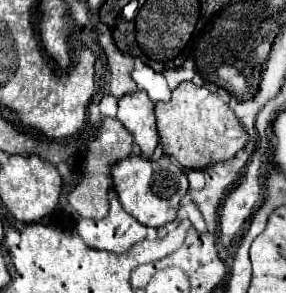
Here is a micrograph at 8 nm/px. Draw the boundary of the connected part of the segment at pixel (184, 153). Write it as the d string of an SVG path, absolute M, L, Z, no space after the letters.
M181 82L169 102L155 104L157 130L161 144L165 144L165 154L173 156L181 166L205 168L215 162L233 158L249 140L247 132L241 128L237 116L215 92L205 86L195 86L193 82Z

